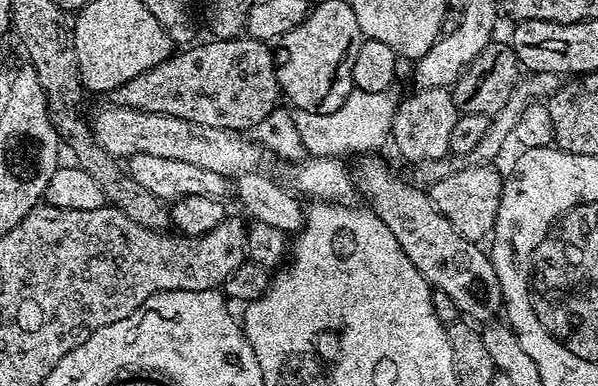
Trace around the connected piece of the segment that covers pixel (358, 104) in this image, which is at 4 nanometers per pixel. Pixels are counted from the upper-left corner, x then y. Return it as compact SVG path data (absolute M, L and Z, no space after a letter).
M396 87L386 89L385 92L365 92L363 89L353 88L346 97L345 104L335 112L295 110L293 120L296 132L301 137L306 153L316 158L343 158L347 156L345 154L359 156L379 151L390 139L392 120L395 119L395 110L401 101L401 94L397 91Z

